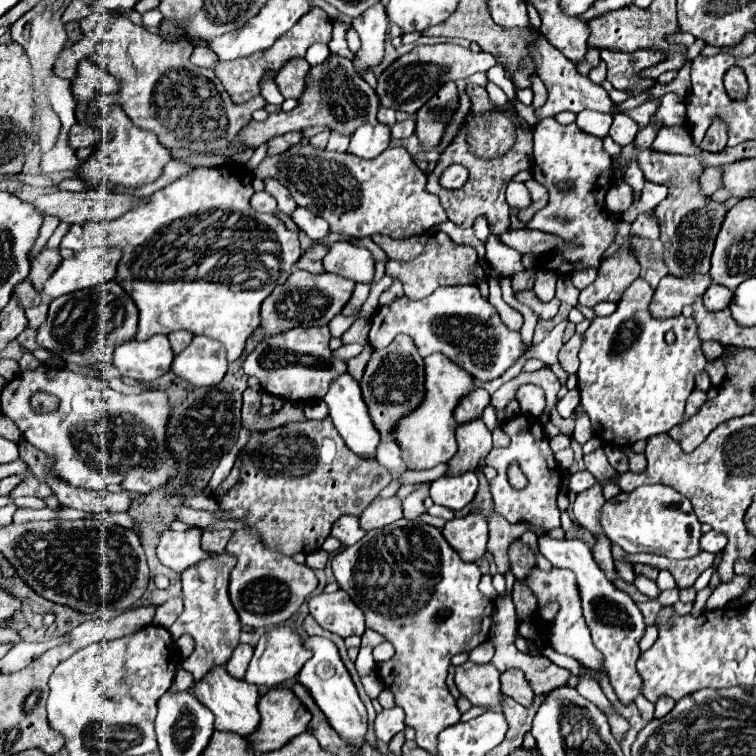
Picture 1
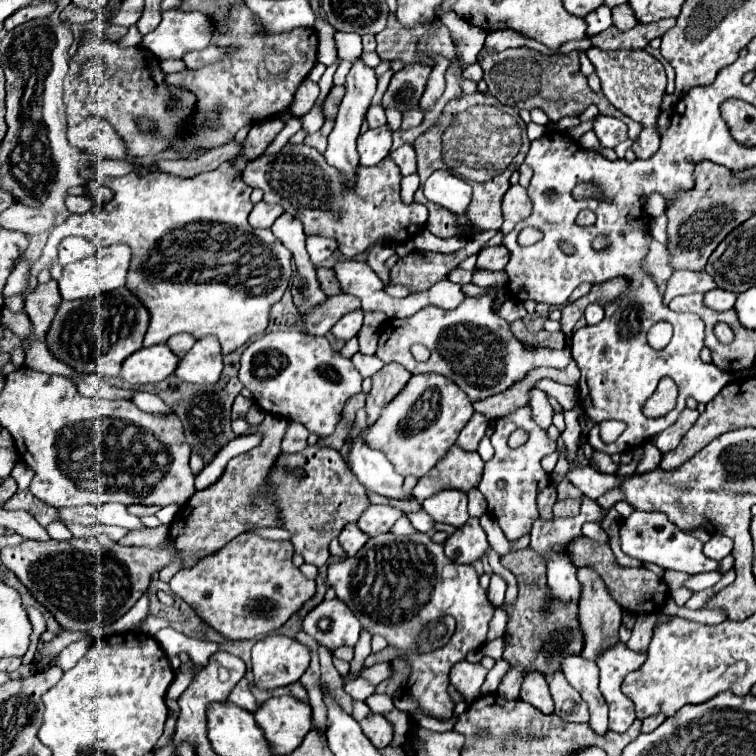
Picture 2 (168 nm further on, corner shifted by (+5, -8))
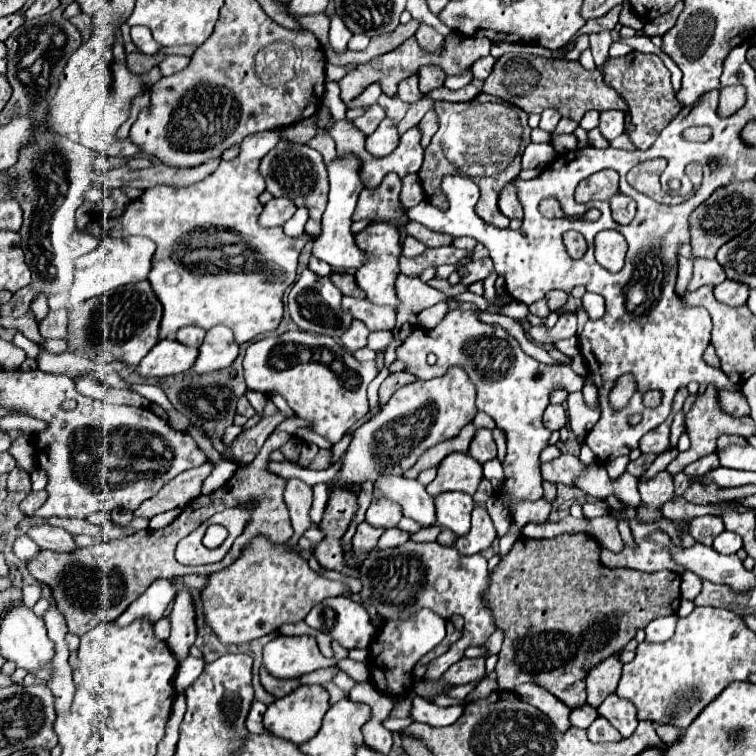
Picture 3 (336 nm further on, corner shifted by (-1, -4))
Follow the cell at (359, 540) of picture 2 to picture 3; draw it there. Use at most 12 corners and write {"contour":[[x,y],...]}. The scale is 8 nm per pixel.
{"contour":[[366,522],[358,524],[352,538],[354,550],[372,550],[384,532]]}

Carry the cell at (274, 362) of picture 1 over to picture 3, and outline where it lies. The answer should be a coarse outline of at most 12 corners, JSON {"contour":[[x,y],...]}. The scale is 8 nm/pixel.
{"contour":[[330,336],[248,346],[250,390],[280,394],[336,444],[378,374]]}

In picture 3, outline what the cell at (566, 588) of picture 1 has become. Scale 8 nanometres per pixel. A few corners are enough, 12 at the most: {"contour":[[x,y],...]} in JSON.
{"contour":[[598,716],[588,726],[592,742],[618,742],[622,736]]}

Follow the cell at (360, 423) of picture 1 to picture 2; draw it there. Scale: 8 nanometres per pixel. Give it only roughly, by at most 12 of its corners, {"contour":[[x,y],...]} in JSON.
{"contour":[[352,440],[350,466],[364,488],[392,500],[414,500],[402,490],[382,452]]}

